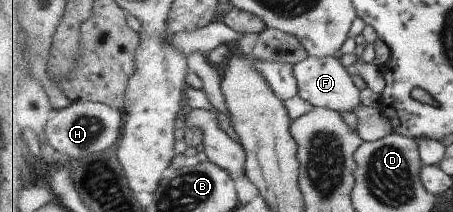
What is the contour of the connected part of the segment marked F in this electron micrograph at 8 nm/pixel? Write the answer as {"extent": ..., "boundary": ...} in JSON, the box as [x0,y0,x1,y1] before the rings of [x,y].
{"extent":[294,58,360,113],"boundary":[[[306,58],[294,65],[294,76],[296,76],[299,96],[316,107],[327,107],[337,112],[354,113],[360,108],[360,90],[354,84],[348,67],[342,66],[338,58]]]}

